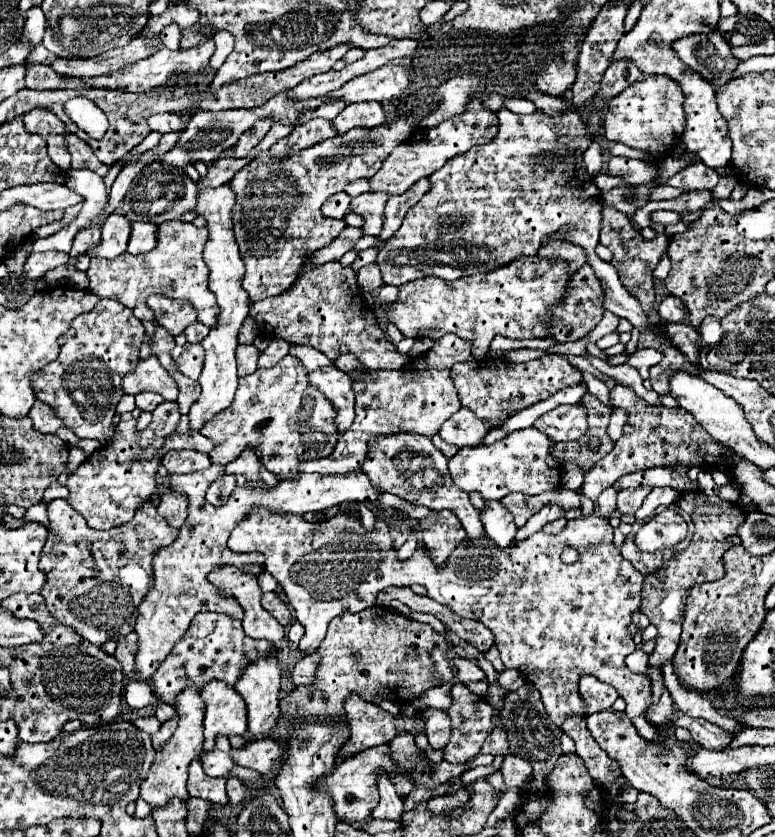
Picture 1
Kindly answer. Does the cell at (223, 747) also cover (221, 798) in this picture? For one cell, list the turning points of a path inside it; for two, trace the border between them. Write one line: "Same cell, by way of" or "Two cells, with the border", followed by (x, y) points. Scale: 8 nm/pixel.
Two cells, with the border (199, 760), (203, 765), (203, 770), (205, 770), (205, 772), (209, 776), (227, 777)

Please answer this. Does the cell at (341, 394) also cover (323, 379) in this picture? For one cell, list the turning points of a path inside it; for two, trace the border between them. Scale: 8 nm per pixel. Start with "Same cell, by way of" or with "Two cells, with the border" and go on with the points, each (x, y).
Same cell, by way of (331, 386)

